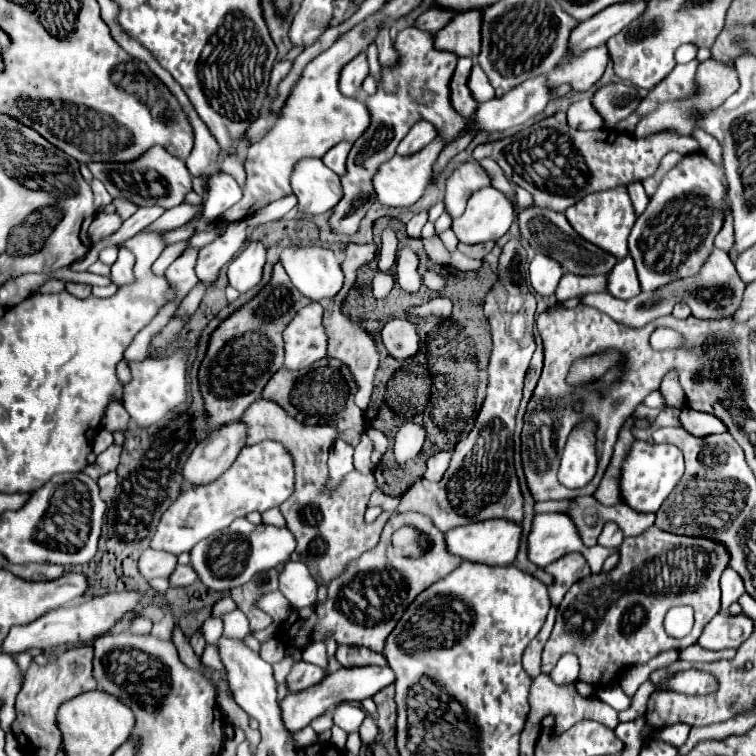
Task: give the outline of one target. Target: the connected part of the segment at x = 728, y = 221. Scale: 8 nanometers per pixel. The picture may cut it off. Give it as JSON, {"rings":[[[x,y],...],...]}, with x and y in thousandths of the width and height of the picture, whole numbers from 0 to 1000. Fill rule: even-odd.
{"rings":[[[960,262],[960,283],[958,283],[958,296],[955,296],[955,304],[947,310],[944,315],[944,325],[947,328],[955,328],[955,331],[966,331],[971,323],[971,312],[968,312],[968,283],[966,283],[966,270],[963,270],[963,262]]]}

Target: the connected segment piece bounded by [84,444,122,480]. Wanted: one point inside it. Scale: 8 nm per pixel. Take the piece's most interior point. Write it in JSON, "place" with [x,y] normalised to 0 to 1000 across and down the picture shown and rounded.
{"place":[142,610]}

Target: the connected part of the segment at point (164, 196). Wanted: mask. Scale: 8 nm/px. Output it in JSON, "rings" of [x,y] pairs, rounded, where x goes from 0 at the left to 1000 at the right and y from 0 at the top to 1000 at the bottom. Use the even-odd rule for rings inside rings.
{"rings":[[[201,193],[175,214],[122,214],[116,217],[122,233],[132,238],[148,262],[172,265],[180,272],[214,272],[230,275],[243,267],[243,259],[254,251],[254,233],[249,230],[241,212],[222,204],[214,193]]]}

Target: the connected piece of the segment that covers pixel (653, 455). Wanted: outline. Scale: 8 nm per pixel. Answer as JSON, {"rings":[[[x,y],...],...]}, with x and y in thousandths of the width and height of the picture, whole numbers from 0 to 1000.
{"rings":[[[839,582],[828,608],[823,611],[820,624],[820,653],[825,667],[831,667],[841,677],[862,677],[868,680],[876,664],[894,646],[897,635],[905,627],[905,606],[899,595],[889,587],[857,587],[852,582]]]}

